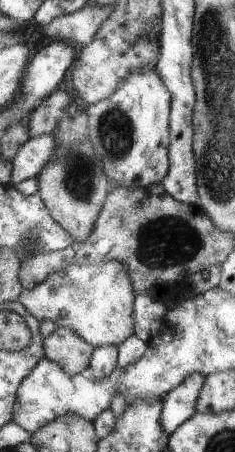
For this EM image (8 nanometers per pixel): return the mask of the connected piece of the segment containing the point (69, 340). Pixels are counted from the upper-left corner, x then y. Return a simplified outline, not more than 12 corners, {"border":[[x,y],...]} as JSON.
{"border":[[68,328],[43,339],[43,355],[70,375],[86,374],[93,347]]}

